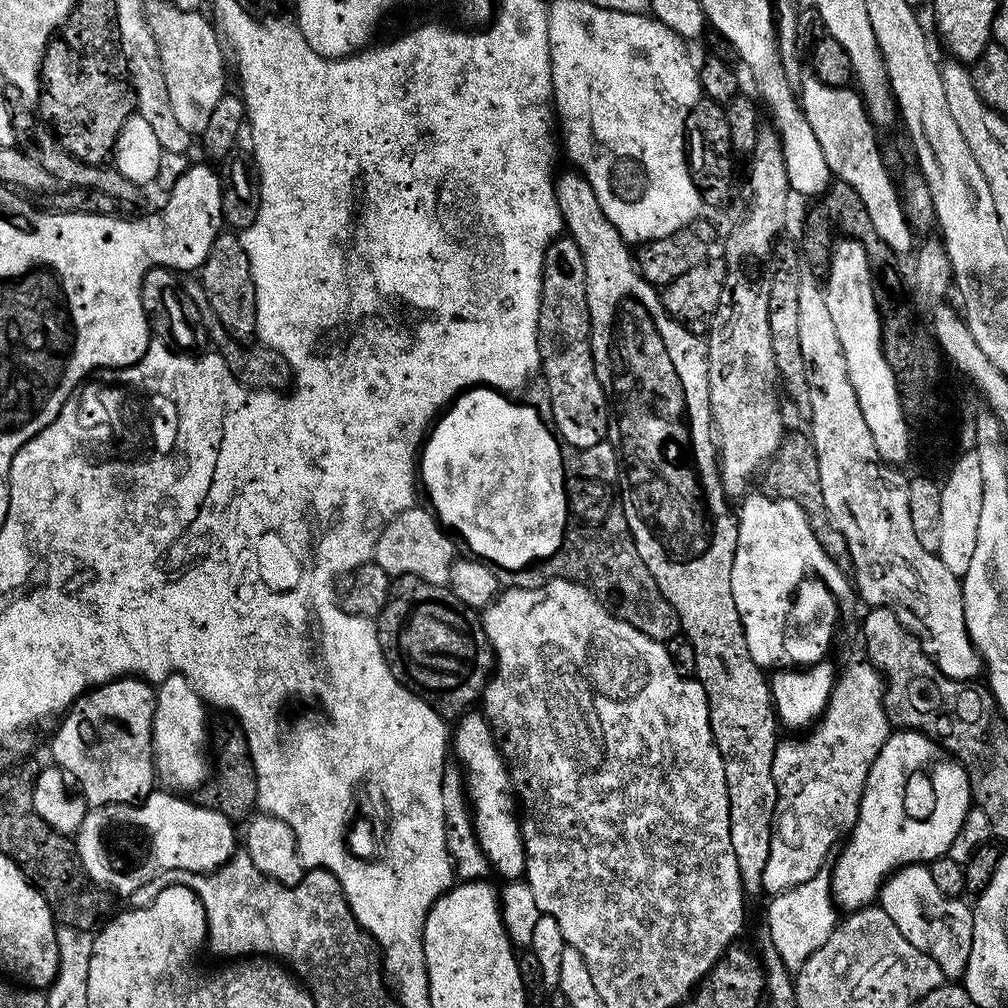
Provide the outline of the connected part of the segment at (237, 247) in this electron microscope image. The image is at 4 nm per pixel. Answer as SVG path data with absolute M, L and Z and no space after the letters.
M221 231L216 241L210 246L210 254L206 254L204 264L198 269L198 277L202 294L214 308L218 321L229 335L240 342L246 342L254 336L258 328L256 318L256 295L254 282L250 274L250 262L246 258L246 250L242 250L239 235L234 231Z

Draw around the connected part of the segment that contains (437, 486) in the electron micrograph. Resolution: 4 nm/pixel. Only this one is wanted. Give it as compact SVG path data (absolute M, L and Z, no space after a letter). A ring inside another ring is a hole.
M474 392L460 400L458 408L454 408L450 416L441 415L427 433L432 444L423 441L418 456L418 476L428 476L426 488L432 488L431 496L436 496L431 511L441 525L462 534L475 557L495 567L513 570L532 556L544 557L544 552L556 548L560 524L564 524L564 496L560 496L559 490L560 466L552 442L554 435L550 428L540 426L532 412L510 406L498 396L484 396L482 392ZM532 538L540 542L531 544Z

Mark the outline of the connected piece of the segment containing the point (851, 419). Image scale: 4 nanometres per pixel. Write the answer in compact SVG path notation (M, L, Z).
M808 270L801 271L800 285L798 286L798 339L802 345L802 358L808 364L808 406L807 411L812 412L812 429L810 435L812 445L818 454L818 478L822 478L822 498L826 498L826 510L830 510L830 518L832 524L838 526L838 530L846 538L846 546L850 550L850 558L852 559L852 572L854 573L854 588L860 596L865 600L865 605L874 608L888 608L898 618L898 622L902 622L902 626L906 626L906 630L910 630L910 634L914 638L918 638L918 642L922 646L922 650L932 659L938 666L938 670L942 670L942 674L946 674L955 680L965 682L975 681L976 675L981 675L982 661L979 654L976 653L976 647L972 645L970 634L966 630L966 618L964 617L964 599L962 598L961 577L950 574L950 570L946 570L946 566L940 560L939 555L930 550L924 549L922 542L918 542L918 537L914 535L914 526L910 522L910 498L908 497L909 477L900 473L899 467L887 464L885 460L880 459L878 454L878 446L874 446L874 438L870 438L870 430L866 426L866 418L862 418L862 406L858 406L858 394L854 394L854 386L850 386L850 374L846 370L846 356L842 354L842 342L838 342L838 330L834 330L834 321L830 318L830 309L827 308L824 301L824 289L821 281L815 280L808 273Z

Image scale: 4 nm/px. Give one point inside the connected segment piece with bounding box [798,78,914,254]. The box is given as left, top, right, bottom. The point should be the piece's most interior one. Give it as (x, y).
(838, 116)

